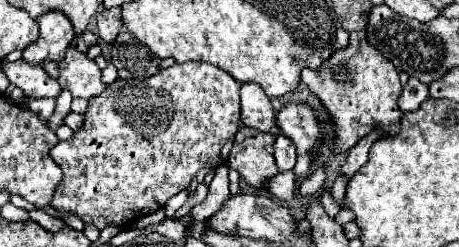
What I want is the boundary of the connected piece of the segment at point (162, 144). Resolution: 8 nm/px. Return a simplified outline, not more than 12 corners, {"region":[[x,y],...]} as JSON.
{"region":[[116,79],[50,157],[52,197],[130,225],[222,163],[240,83]]}

